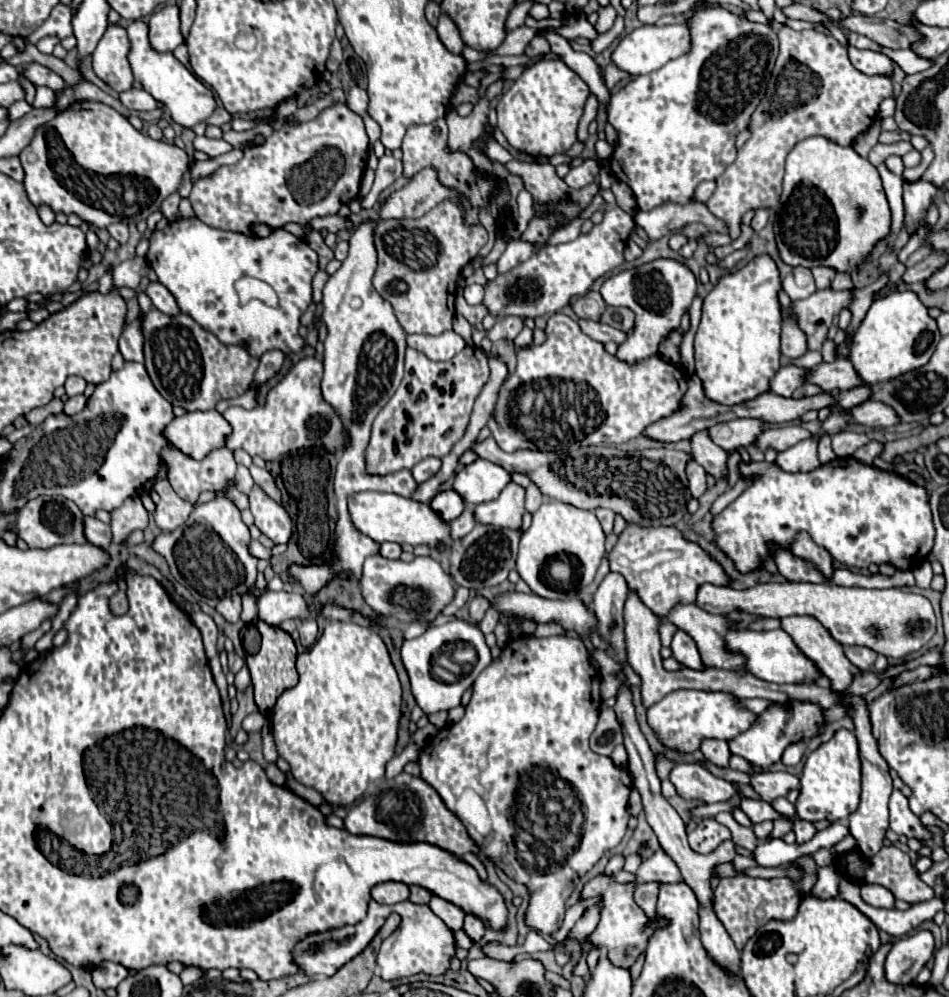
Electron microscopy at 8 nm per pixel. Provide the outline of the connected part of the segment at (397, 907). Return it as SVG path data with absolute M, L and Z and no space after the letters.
M410 900L394 904L394 912L400 914L402 922L398 930L394 930L384 942L378 952L378 966L380 976L384 980L396 980L412 974L434 974L440 976L450 968L450 958L454 956L456 944L452 930L424 904L412 904Z

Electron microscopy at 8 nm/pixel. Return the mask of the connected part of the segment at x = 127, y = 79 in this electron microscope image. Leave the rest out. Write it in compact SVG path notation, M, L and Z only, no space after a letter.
M110 24L92 52L92 68L100 80L104 80L116 92L124 92L132 88L134 76L128 64L130 42L126 30L118 24Z

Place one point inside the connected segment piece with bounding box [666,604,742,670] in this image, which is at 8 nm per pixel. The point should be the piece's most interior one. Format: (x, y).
(705, 628)

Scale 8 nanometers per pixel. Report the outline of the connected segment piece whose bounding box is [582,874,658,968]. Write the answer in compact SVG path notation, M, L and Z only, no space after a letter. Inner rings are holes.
M598 874L582 890L582 898L598 896L598 894L602 896L602 918L600 918L600 924L596 926L596 930L590 934L592 946L600 946L604 950L604 954L610 956L610 960L614 960L614 964L626 964L626 968L630 968L634 964L634 960L638 958L638 954L646 950L650 932L654 932L654 928L658 926L658 918L654 918L652 926L644 928L644 924L648 922L648 916L634 902L634 898L632 898L634 888L636 886L632 882L618 884L618 882L614 882L612 876Z

